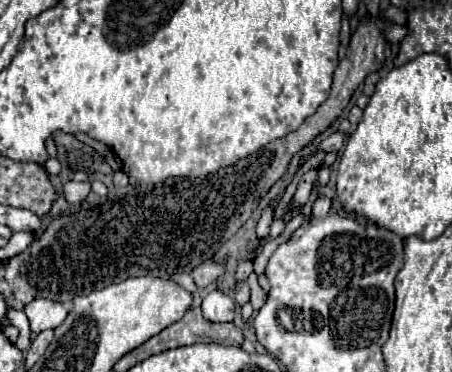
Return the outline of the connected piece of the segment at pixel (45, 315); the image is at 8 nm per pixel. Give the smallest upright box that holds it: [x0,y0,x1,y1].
[25,298,67,334]

